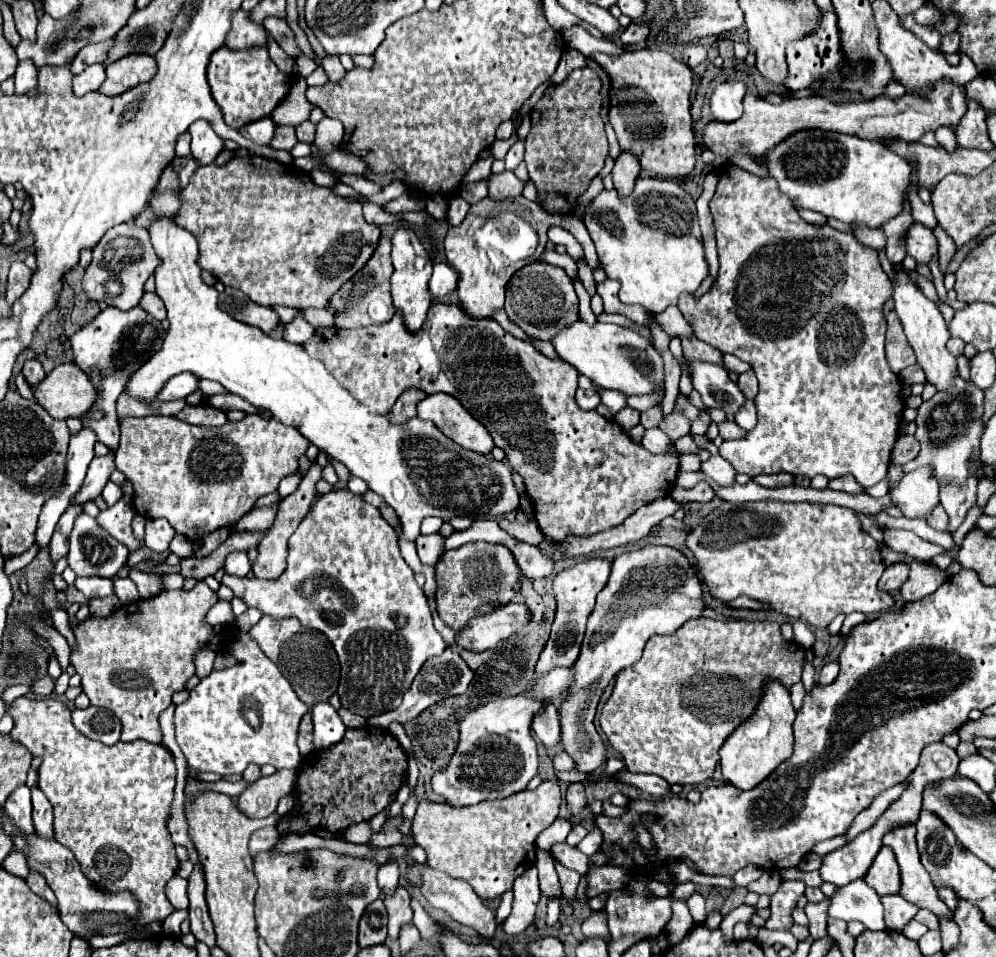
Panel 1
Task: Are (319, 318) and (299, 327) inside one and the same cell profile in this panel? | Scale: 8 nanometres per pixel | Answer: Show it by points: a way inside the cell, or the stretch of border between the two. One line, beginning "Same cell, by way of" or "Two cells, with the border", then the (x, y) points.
Two cells, with the border (301, 310), (303, 316), (307, 319), (307, 322), (309, 322), (309, 324), (311, 324), (311, 326), (313, 326), (315, 330)

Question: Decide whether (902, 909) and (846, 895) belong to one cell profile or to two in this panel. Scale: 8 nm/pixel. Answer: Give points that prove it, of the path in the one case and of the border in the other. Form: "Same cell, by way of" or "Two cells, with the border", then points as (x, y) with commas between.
Two cells, with the border (880, 897), (881, 902), (884, 906), (884, 917), (888, 929)

